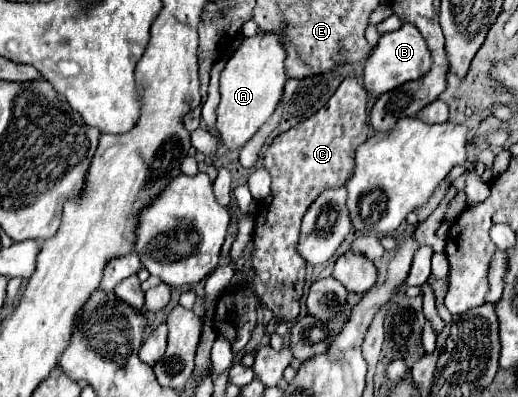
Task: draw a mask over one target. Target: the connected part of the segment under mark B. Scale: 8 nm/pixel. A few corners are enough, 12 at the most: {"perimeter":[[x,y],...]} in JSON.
{"perimeter":[[406,23],[384,33],[364,65],[364,87],[380,97],[424,77],[432,55]]}

